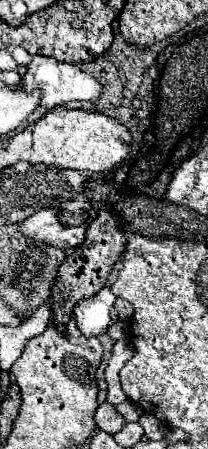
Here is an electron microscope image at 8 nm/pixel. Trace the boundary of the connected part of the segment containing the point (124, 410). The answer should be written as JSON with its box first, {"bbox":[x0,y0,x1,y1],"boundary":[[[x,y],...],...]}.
{"bbox":[116,400,144,423],"boundary":[[[127,400],[116,406],[117,411],[125,418],[126,423],[138,422],[140,416],[144,412],[139,404]]]}

